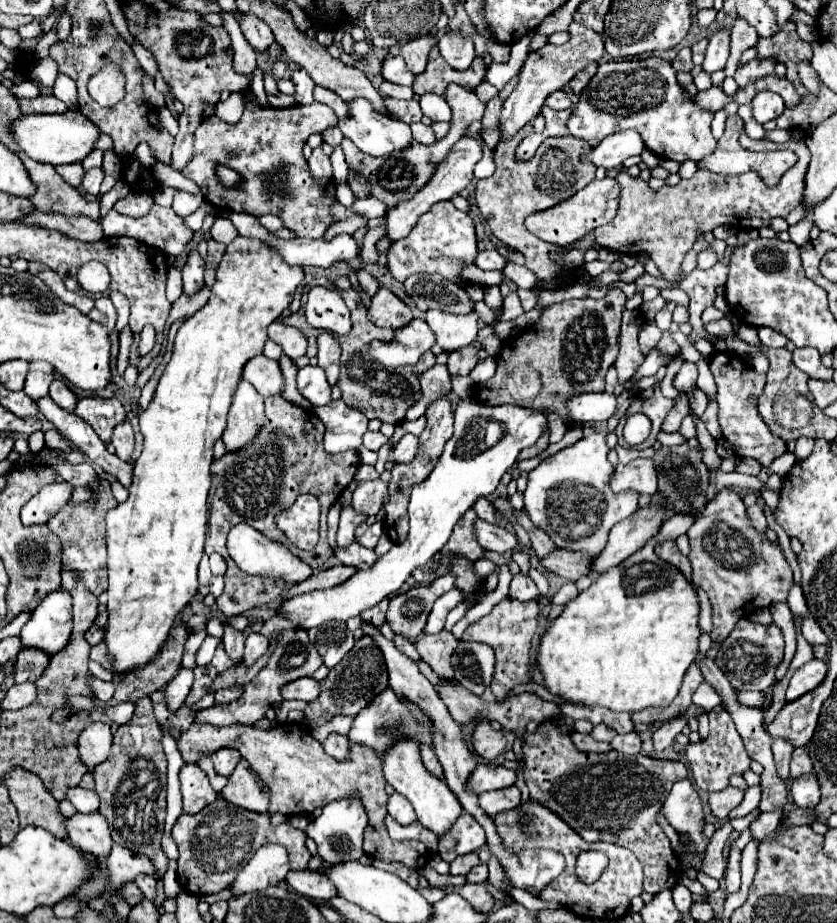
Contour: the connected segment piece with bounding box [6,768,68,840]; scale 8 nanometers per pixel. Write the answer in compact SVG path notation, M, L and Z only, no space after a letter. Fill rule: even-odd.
M14 768L6 776L6 786L10 790L10 800L18 808L20 828L42 826L50 830L56 838L68 840L66 818L60 814L58 802L44 788L42 780L36 774Z

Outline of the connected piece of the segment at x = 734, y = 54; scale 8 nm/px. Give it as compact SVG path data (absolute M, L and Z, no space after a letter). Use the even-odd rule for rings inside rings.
M744 18L734 20L730 34L732 34L732 44L730 44L730 58L724 68L726 76L734 76L742 52L756 46L756 42L758 42L758 32L754 30L754 26L748 26L748 22Z

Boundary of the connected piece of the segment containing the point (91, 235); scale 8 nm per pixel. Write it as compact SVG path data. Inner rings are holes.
M34 210L20 222L24 224L38 224L42 228L58 230L66 234L68 238L80 240L80 242L96 242L104 238L104 233L100 223L86 218L86 216L76 216L76 218L66 218L62 214L44 214L40 210Z

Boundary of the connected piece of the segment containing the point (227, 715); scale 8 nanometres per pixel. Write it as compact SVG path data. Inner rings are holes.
M276 630L272 632L270 638L276 638L278 644L274 648L274 652L268 658L268 664L258 672L258 676L248 682L244 686L244 694L238 696L238 700L224 704L224 706L212 706L206 710L200 710L194 716L194 722L202 722L202 724L214 724L214 726L230 726L230 724L254 724L258 720L264 718L264 714L268 710L276 710L282 702L280 696L280 688L296 678L302 676L312 676L312 672L316 672L322 666L322 656L318 654L318 650L314 648L314 644L308 638L306 630Z

